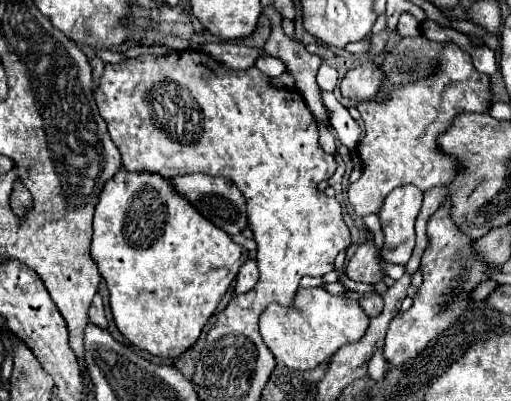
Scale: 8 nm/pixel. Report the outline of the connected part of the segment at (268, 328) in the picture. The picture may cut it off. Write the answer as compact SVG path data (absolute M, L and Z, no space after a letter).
M299 288L293 300L293 306L269 304L259 318L259 330L261 330L263 342L273 352L275 360L303 372L315 368L319 362L329 360L335 354L335 350L339 350L341 346L349 342L357 342L365 334L367 326L369 326L369 316L361 310L357 300L345 298L345 296L333 296L325 288Z

